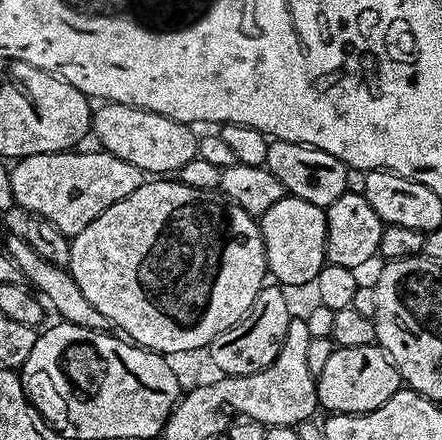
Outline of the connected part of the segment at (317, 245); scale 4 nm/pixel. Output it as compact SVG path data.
M284 195L258 222L265 243L267 272L280 286L308 283L323 270L327 260L327 215L321 207Z

